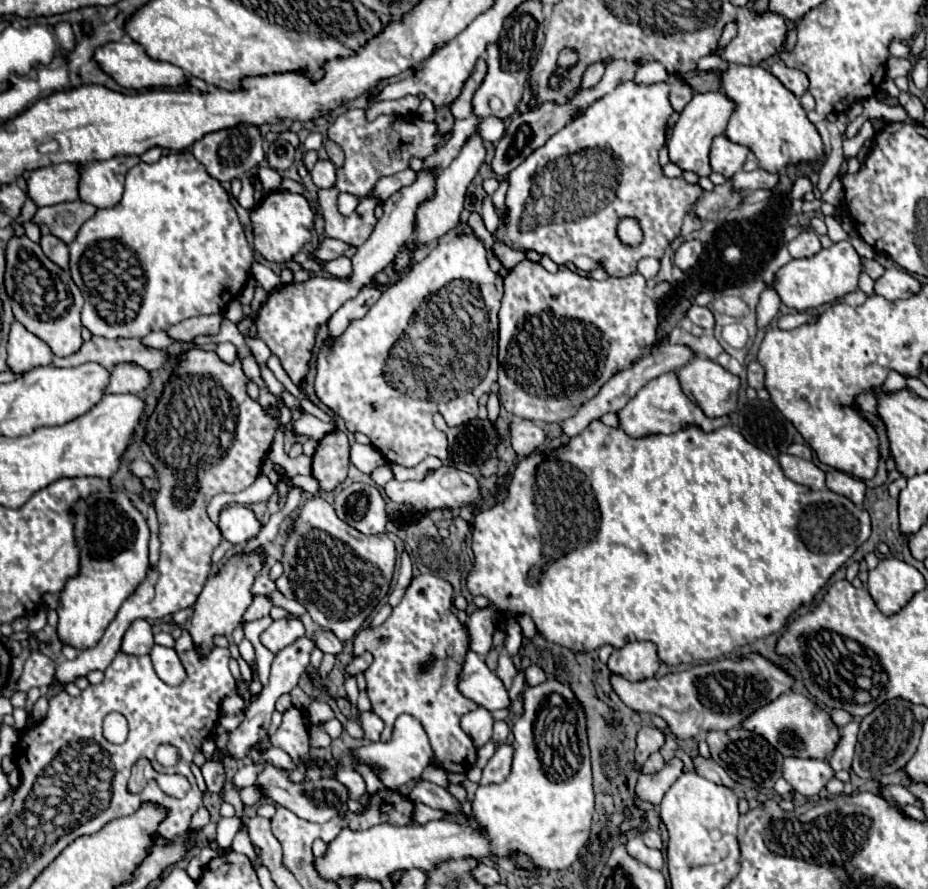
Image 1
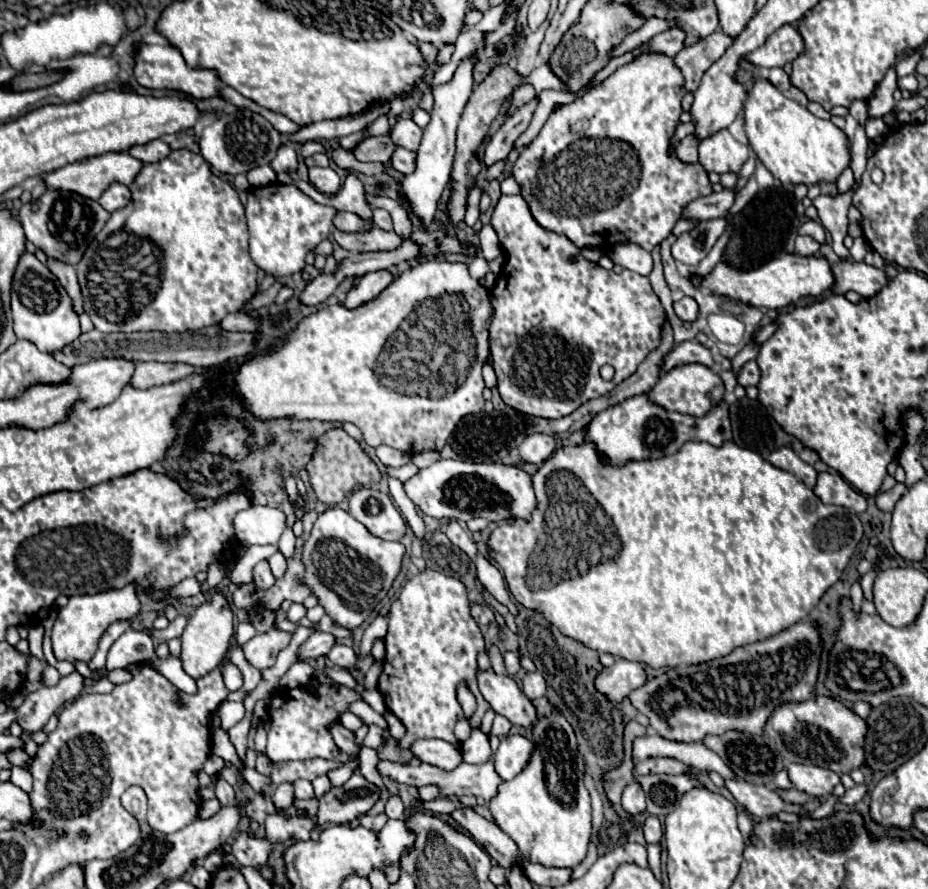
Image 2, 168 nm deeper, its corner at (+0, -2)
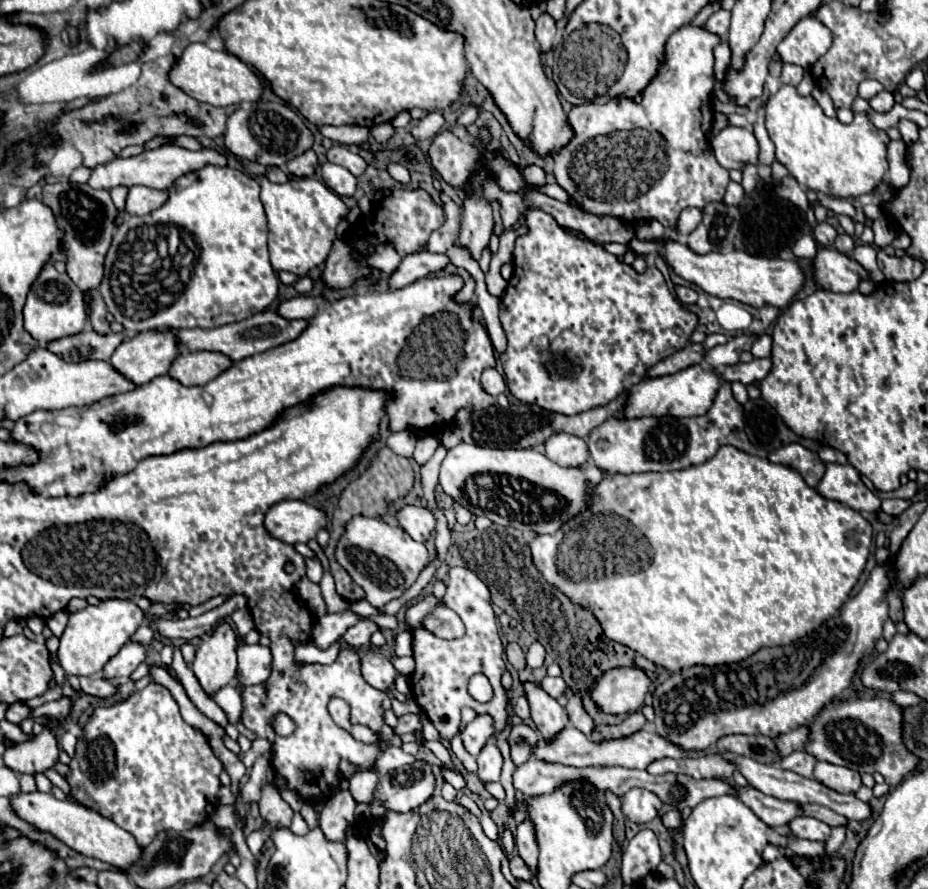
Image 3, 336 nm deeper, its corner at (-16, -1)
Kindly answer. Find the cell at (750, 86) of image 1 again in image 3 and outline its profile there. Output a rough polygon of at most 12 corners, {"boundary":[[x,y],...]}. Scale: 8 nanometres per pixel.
{"boundary":[[782,86],[766,102],[776,160],[814,192],[858,198],[888,170],[866,114],[828,118]]}

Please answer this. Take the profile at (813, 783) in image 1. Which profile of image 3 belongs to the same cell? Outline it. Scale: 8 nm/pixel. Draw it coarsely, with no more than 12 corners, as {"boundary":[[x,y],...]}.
{"boundary":[[816,762],[814,778],[842,794],[862,786],[858,772]]}

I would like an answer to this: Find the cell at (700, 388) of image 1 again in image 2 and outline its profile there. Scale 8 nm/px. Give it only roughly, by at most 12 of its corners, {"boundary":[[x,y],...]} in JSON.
{"boundary":[[674,367],[646,395],[666,411],[702,417],[724,399],[722,379]]}

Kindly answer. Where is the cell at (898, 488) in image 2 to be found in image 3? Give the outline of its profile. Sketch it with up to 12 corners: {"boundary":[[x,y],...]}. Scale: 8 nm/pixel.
{"boundary":[[882,500],[882,510],[890,516],[900,516],[912,500]]}

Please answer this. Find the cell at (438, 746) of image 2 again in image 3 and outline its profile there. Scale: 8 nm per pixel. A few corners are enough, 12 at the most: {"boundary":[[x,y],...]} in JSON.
{"boundary":[[476,716],[462,732],[462,744],[478,756],[494,734],[490,716]]}

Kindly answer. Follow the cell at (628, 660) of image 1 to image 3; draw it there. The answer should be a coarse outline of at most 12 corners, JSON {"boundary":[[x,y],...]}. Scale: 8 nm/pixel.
{"boundary":[[618,666],[598,680],[592,700],[608,714],[640,710],[652,680]]}

